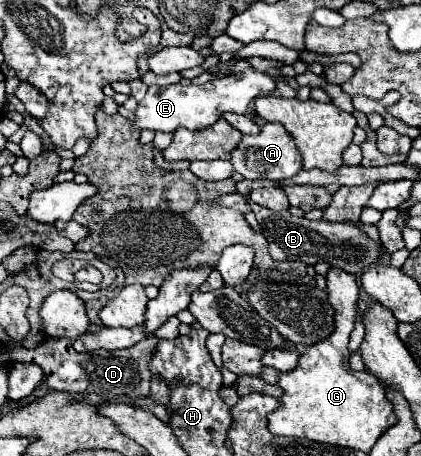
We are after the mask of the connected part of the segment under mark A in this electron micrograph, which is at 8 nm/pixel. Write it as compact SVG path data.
M264 124L258 136L244 136L238 148L232 152L234 170L248 180L282 180L298 174L302 170L302 156L294 146L294 138L286 134L284 126Z

